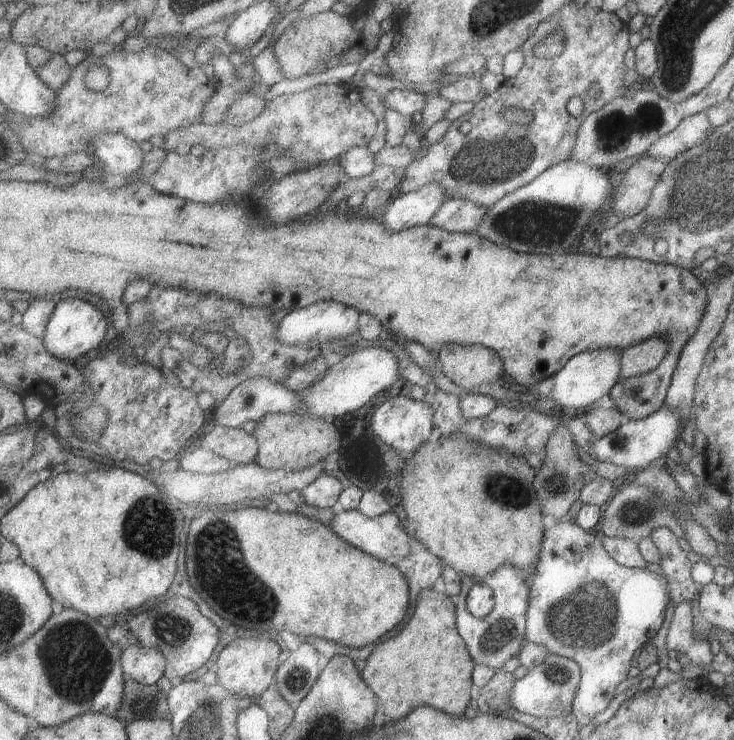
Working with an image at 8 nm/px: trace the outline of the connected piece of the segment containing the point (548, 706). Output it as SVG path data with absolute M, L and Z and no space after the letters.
M549 653L543 662L528 670L523 678L513 683L511 706L519 712L539 718L566 715L572 709L572 700L579 681L580 668L575 661Z

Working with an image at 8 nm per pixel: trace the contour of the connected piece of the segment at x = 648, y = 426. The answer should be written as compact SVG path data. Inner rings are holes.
M669 407L658 408L655 412L642 419L629 419L627 423L619 425L615 430L597 438L593 444L587 446L591 456L603 463L623 465L629 472L647 466L657 458L663 458L671 446L675 446L679 439L680 416Z

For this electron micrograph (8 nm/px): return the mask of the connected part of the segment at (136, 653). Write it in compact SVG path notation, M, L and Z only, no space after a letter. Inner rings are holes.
M139 644L122 651L122 663L127 678L152 685L165 676L168 660L162 650Z

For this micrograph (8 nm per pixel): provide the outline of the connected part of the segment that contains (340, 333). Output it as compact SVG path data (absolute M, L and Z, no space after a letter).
M337 301L318 303L290 311L278 324L277 336L287 345L320 347L323 343L349 337L360 328L362 314L355 307Z

